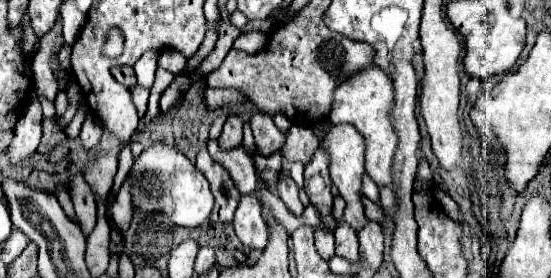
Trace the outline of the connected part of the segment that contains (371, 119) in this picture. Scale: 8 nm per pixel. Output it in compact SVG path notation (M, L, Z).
M367 66L361 72L355 72L353 76L349 76L347 80L343 80L337 88L335 88L335 100L329 112L329 120L333 124L341 124L347 122L351 126L357 128L357 132L363 136L365 140L365 170L367 174L377 182L377 184L385 184L389 188L393 188L393 180L391 180L391 160L393 160L393 152L397 148L397 136L395 130L391 128L389 122L389 110L393 104L393 88L391 88L391 78L387 78L387 74L379 68L379 66Z

